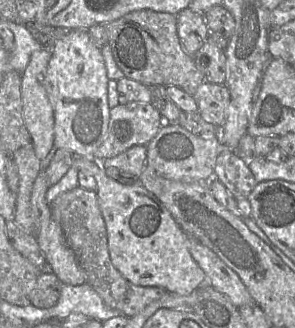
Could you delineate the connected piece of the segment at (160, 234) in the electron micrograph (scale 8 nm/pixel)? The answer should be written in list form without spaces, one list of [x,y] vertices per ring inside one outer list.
[[[76,157],[72,166],[96,180],[97,201],[106,227],[113,266],[134,285],[161,287],[178,295],[193,293],[207,279],[189,252],[189,236],[154,194],[140,183],[124,185],[109,178],[102,161]]]

